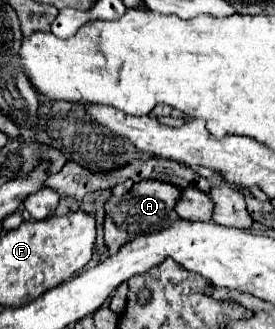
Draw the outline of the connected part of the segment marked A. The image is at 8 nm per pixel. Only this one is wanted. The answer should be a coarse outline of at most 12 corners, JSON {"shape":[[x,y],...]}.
{"shape":[[134,183],[104,203],[104,241],[114,255],[130,239],[180,217],[180,191]]}

